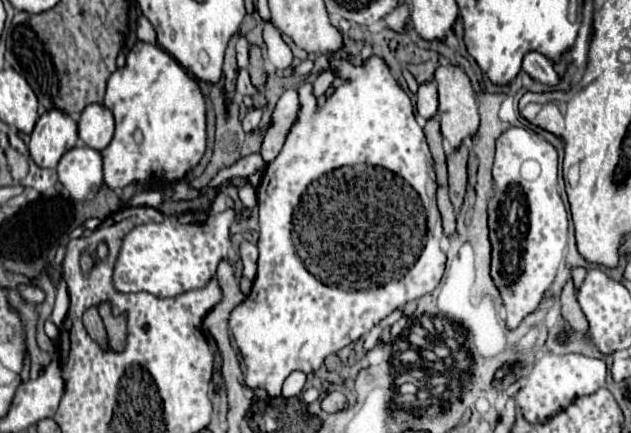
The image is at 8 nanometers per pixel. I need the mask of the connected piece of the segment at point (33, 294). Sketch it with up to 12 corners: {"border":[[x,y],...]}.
{"border":[[18,285],[26,303],[40,305],[44,291],[38,285]]}

